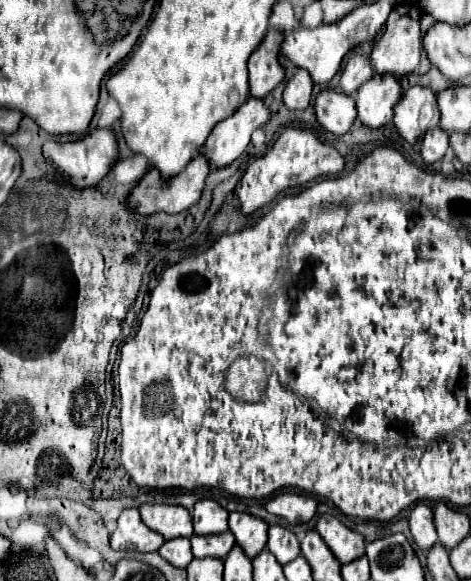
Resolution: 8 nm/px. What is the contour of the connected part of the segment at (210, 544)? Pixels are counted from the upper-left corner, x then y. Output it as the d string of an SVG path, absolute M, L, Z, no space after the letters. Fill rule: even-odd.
M227 531L227 533L217 533L217 535L205 535L205 537L197 537L193 535L191 537L191 547L193 547L193 557L219 557L223 559L231 547L235 545L235 539L233 539L233 533Z

